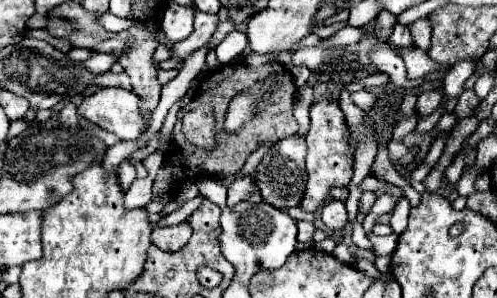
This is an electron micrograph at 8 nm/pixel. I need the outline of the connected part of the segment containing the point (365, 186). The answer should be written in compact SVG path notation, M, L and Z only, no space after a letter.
M368 175L360 185L362 191L386 191L386 193L392 193L396 197L402 197L402 189L398 189L396 185L390 185L390 183L380 181L374 176Z

